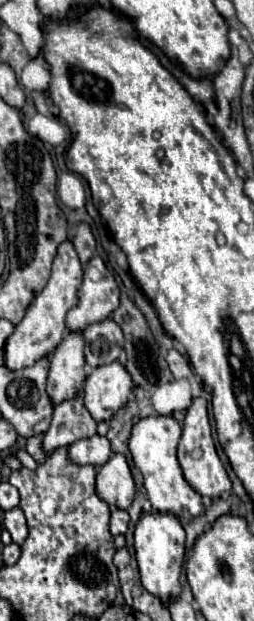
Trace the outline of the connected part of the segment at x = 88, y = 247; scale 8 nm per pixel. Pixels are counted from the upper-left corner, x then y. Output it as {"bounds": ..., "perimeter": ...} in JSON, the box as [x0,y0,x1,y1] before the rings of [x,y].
{"bounds":[71,223,95,265],"perimeter":[[[79,223],[77,229],[75,229],[75,233],[73,233],[73,237],[71,237],[71,241],[75,245],[75,251],[77,251],[79,259],[81,259],[81,265],[87,265],[87,261],[95,253],[95,237],[93,237],[89,225]]]}

